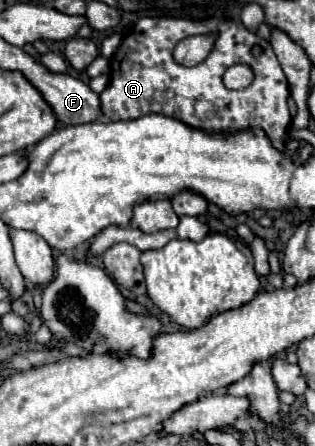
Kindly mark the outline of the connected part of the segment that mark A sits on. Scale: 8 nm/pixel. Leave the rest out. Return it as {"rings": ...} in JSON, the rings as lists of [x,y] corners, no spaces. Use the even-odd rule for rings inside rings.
{"rings":[[[141,18],[133,32],[119,46],[119,54],[115,52],[109,60],[109,84],[105,94],[101,92],[101,114],[109,120],[133,120],[143,114],[159,112],[171,118],[177,118],[193,128],[203,128],[207,132],[219,130],[243,130],[247,126],[259,126],[265,130],[275,148],[283,150],[283,138],[291,128],[291,114],[287,108],[289,84],[277,62],[271,44],[257,34],[249,32],[241,22],[233,20],[183,20],[183,18]],[[193,34],[215,34],[215,44],[209,56],[197,66],[185,68],[173,60],[173,48],[179,40],[189,38]],[[261,46],[261,54],[253,56],[251,50]],[[245,62],[253,68],[255,80],[245,90],[229,90],[223,84],[223,72],[233,66]],[[207,100],[215,106],[215,112],[209,114],[207,120],[199,120],[195,116],[195,102]]]}

